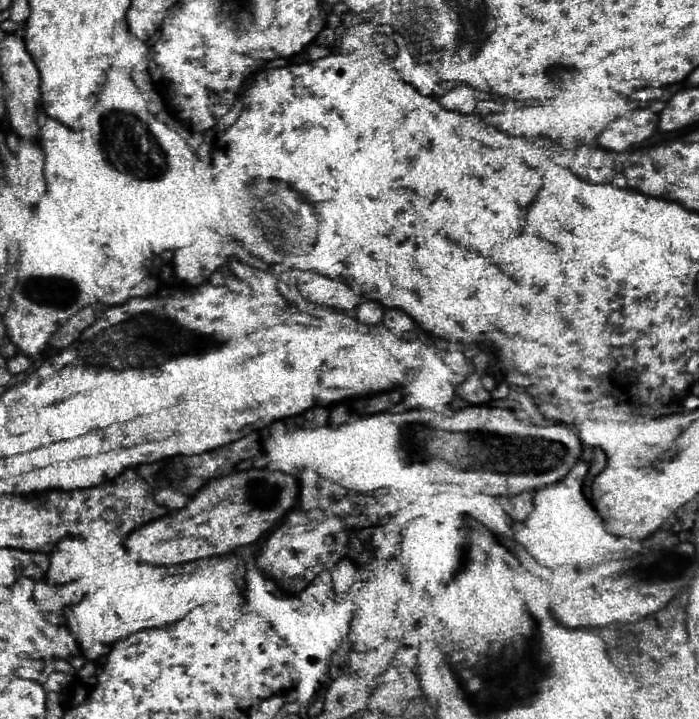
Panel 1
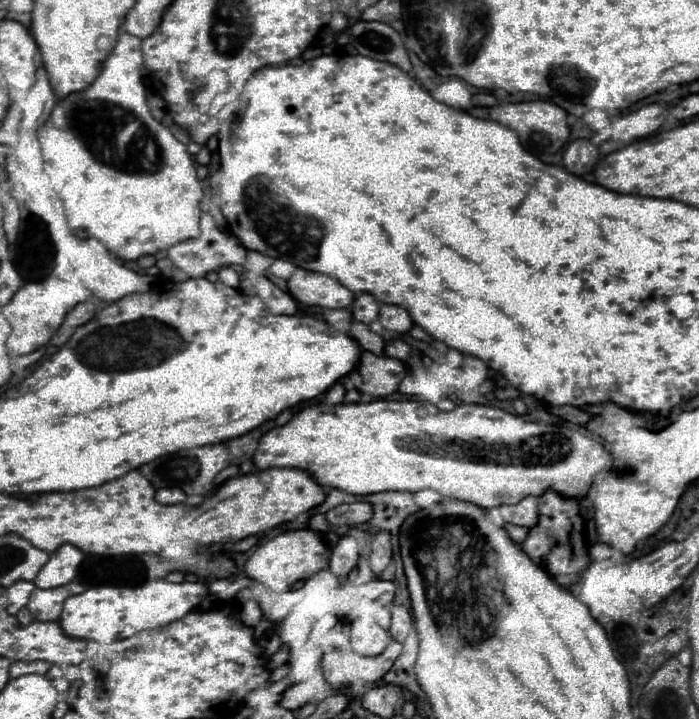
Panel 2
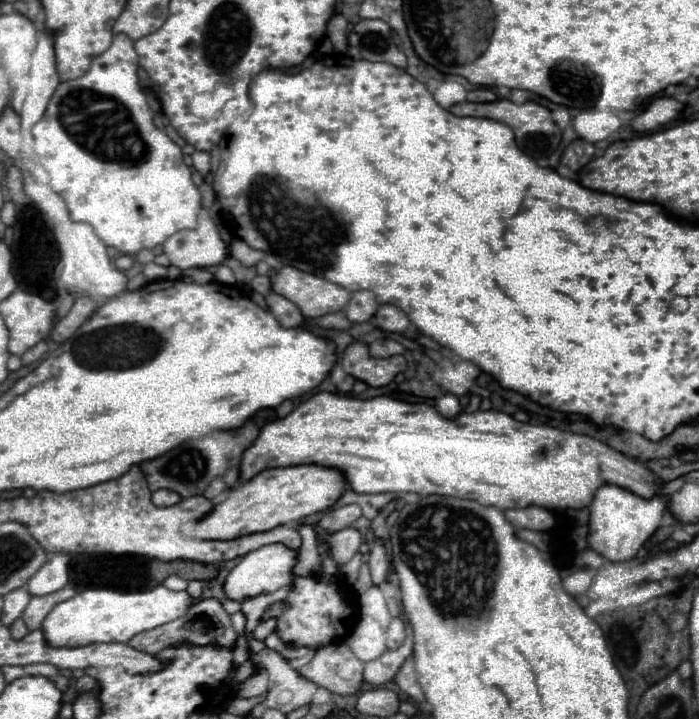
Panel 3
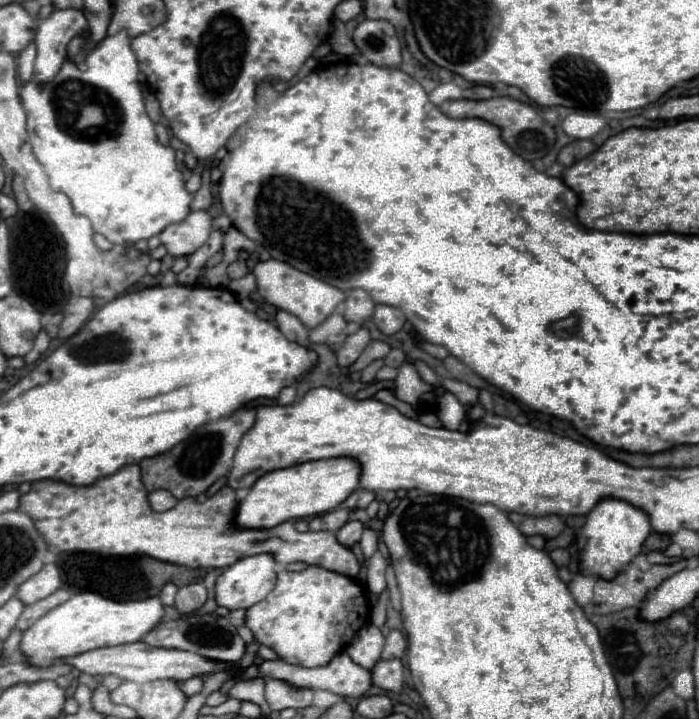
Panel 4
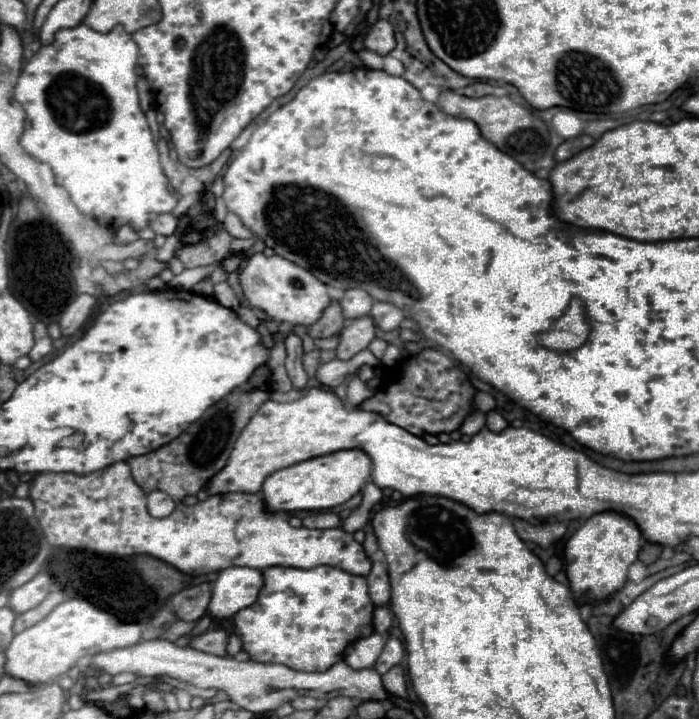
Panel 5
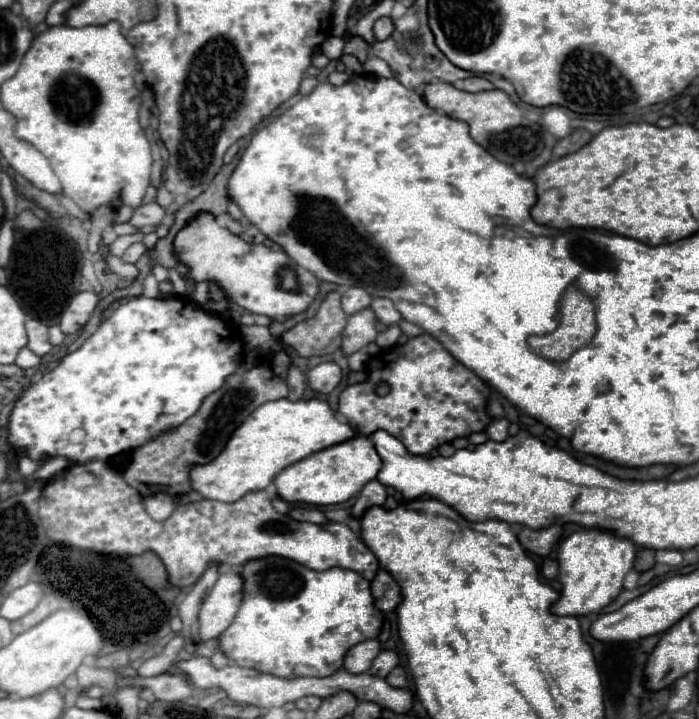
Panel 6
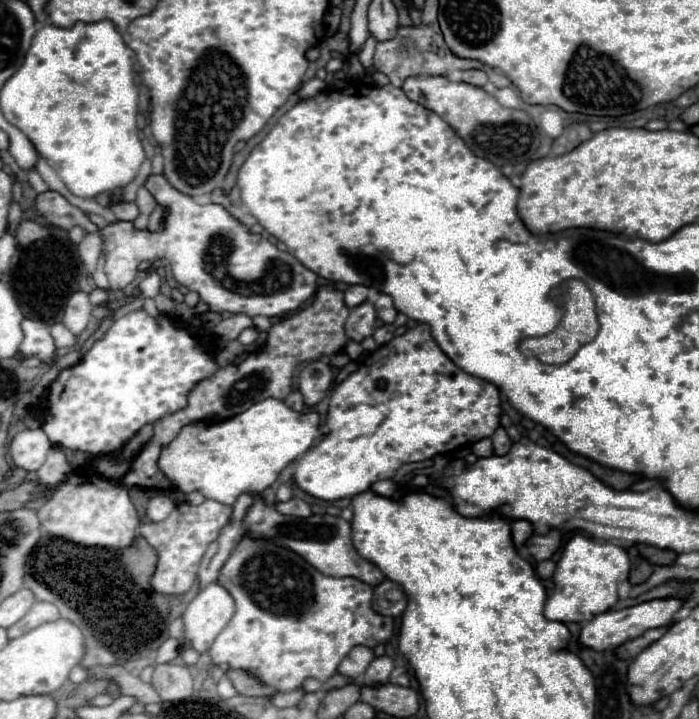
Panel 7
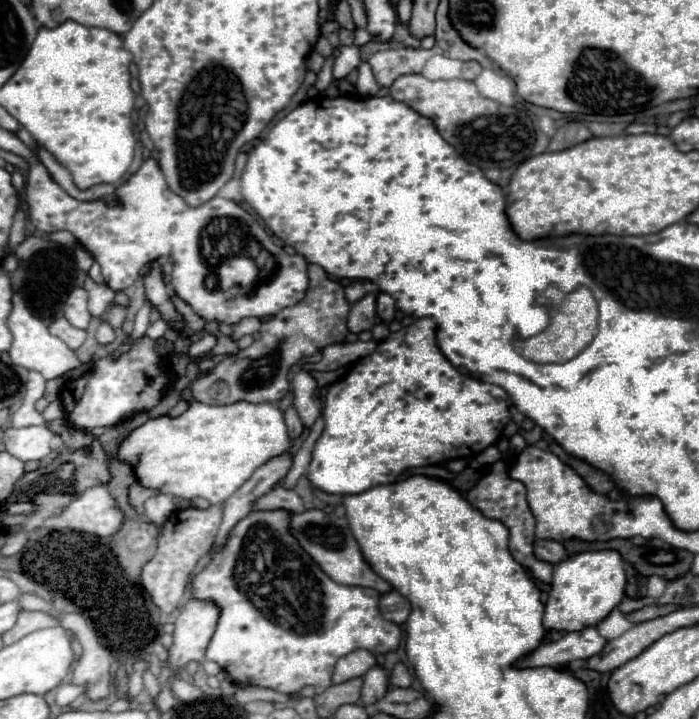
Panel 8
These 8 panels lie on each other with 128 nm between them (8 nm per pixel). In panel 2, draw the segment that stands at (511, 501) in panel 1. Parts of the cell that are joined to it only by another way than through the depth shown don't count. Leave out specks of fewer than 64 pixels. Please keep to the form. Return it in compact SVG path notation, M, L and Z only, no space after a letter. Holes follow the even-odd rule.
M528 498L528 502L524 500L518 506L500 506L498 512L506 524L518 524L518 526L532 528L538 524L538 498ZM534 504L536 504L536 510L534 510Z

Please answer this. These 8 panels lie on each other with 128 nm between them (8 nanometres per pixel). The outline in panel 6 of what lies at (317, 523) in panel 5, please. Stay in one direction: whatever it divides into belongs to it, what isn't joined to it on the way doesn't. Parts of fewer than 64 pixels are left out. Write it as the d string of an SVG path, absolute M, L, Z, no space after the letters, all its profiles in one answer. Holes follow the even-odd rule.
M298 506L298 508L292 508L290 510L290 516L294 520L300 520L300 522L326 522L324 514L318 510L318 508L310 508L310 506Z

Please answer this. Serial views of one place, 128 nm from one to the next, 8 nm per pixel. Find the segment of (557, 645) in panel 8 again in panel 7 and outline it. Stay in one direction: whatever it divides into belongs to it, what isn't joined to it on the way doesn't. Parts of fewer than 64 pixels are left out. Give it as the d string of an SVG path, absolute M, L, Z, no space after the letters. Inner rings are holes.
M668 598L668 600L652 600L652 602L644 602L632 608L624 608L624 610L608 610L604 614L598 614L594 620L590 620L588 624L582 626L580 630L580 646L592 648L596 652L604 652L608 648L616 648L620 644L624 644L626 640L632 640L636 636L640 636L642 632L646 632L648 628L658 628L658 626L666 626L674 620L674 614L682 608L680 600Z

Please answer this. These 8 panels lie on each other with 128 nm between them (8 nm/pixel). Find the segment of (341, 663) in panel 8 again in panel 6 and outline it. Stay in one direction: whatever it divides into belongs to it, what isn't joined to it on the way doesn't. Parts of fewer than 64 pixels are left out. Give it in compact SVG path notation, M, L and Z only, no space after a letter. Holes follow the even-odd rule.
M366 640L366 642L360 642L358 646L354 646L346 658L344 658L344 670L352 672L352 674L362 674L362 672L368 672L372 660L378 656L380 652L380 644L378 640Z

